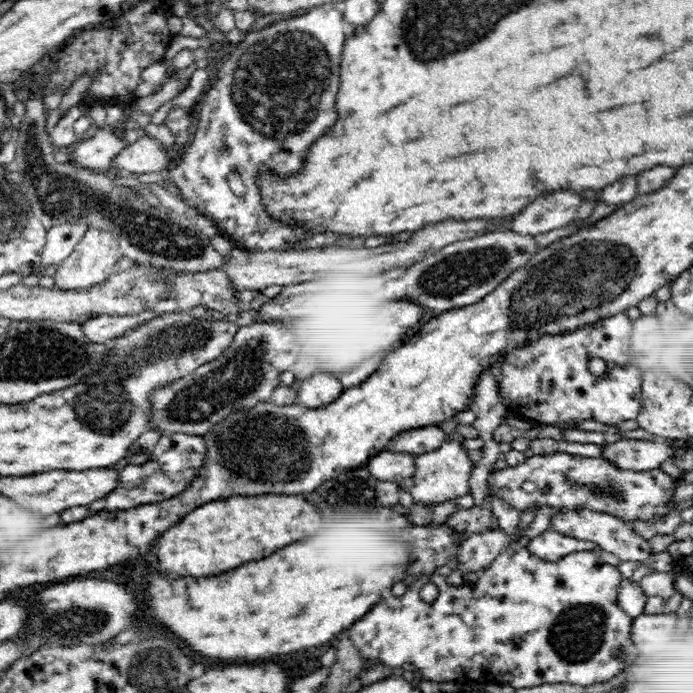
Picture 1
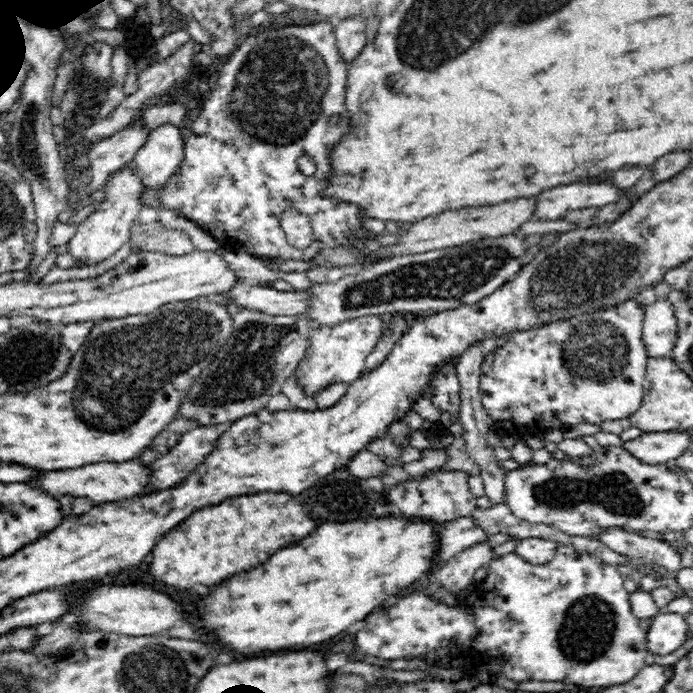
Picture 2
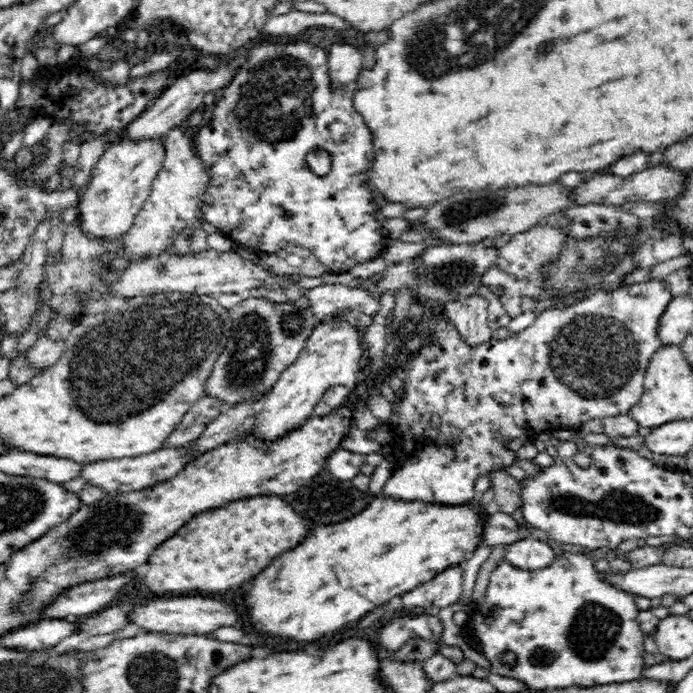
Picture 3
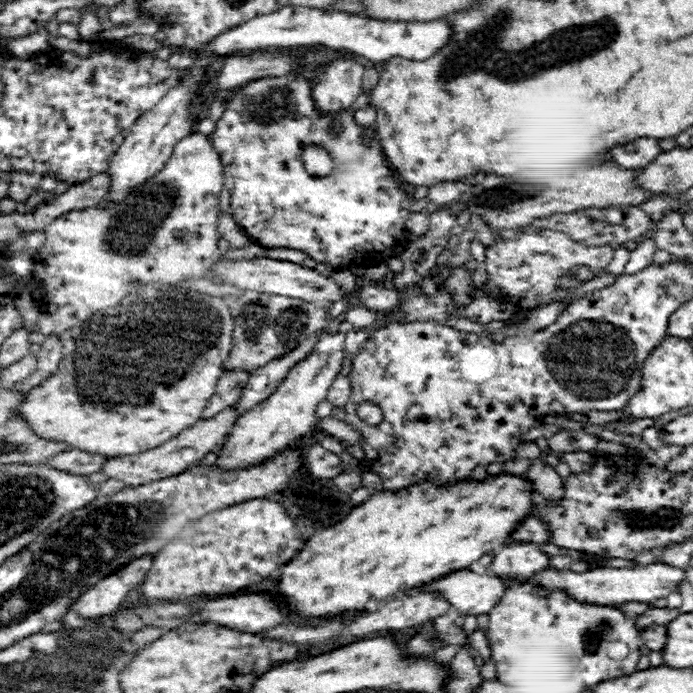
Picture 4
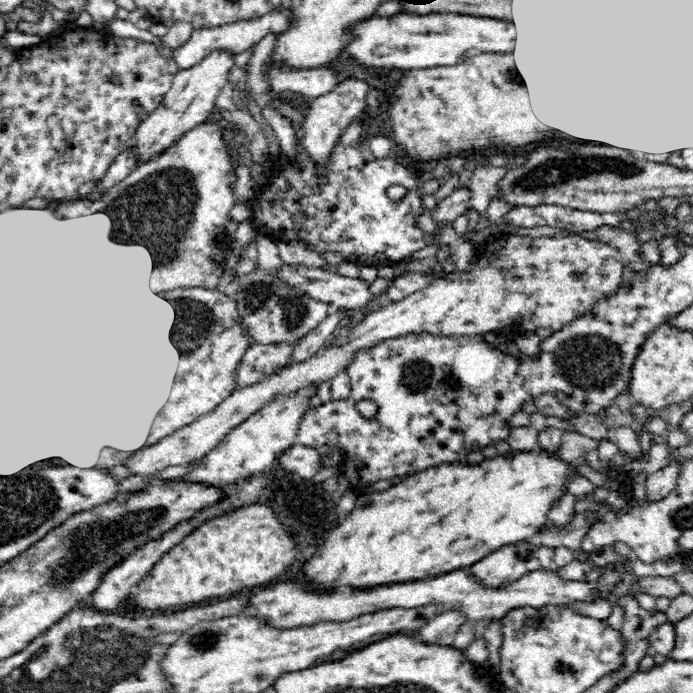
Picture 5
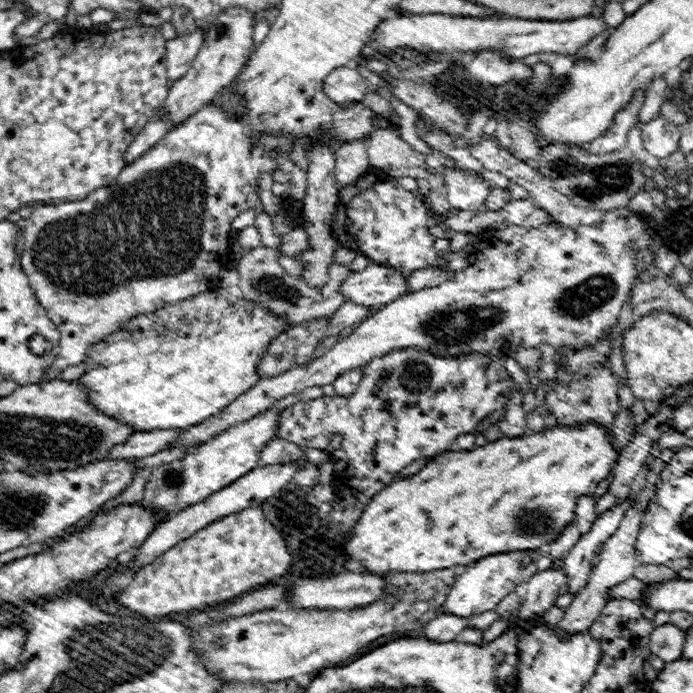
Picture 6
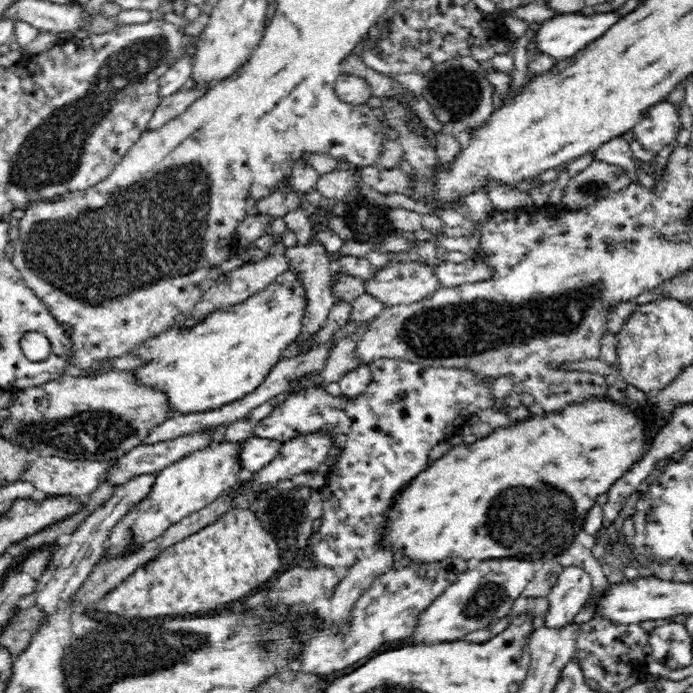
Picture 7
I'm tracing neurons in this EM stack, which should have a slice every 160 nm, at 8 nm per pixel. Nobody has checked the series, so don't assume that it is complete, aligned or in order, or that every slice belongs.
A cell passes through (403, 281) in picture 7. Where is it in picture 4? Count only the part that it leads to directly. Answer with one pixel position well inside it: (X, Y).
(266, 275)

